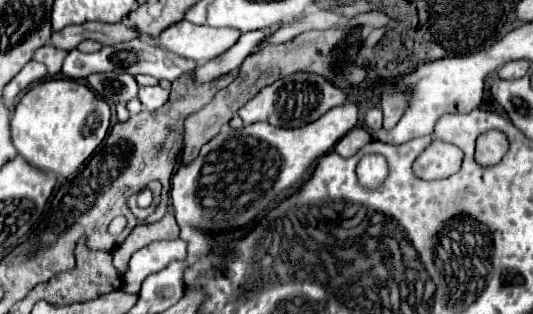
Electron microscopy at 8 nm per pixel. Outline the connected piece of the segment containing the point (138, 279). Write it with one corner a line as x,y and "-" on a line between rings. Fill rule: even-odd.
176,237
172,241
154,241
148,247
134,253
130,259
130,269
122,281
122,291
138,293
142,281
148,275
166,269
166,265
170,265
172,261
184,261
186,247
186,241

